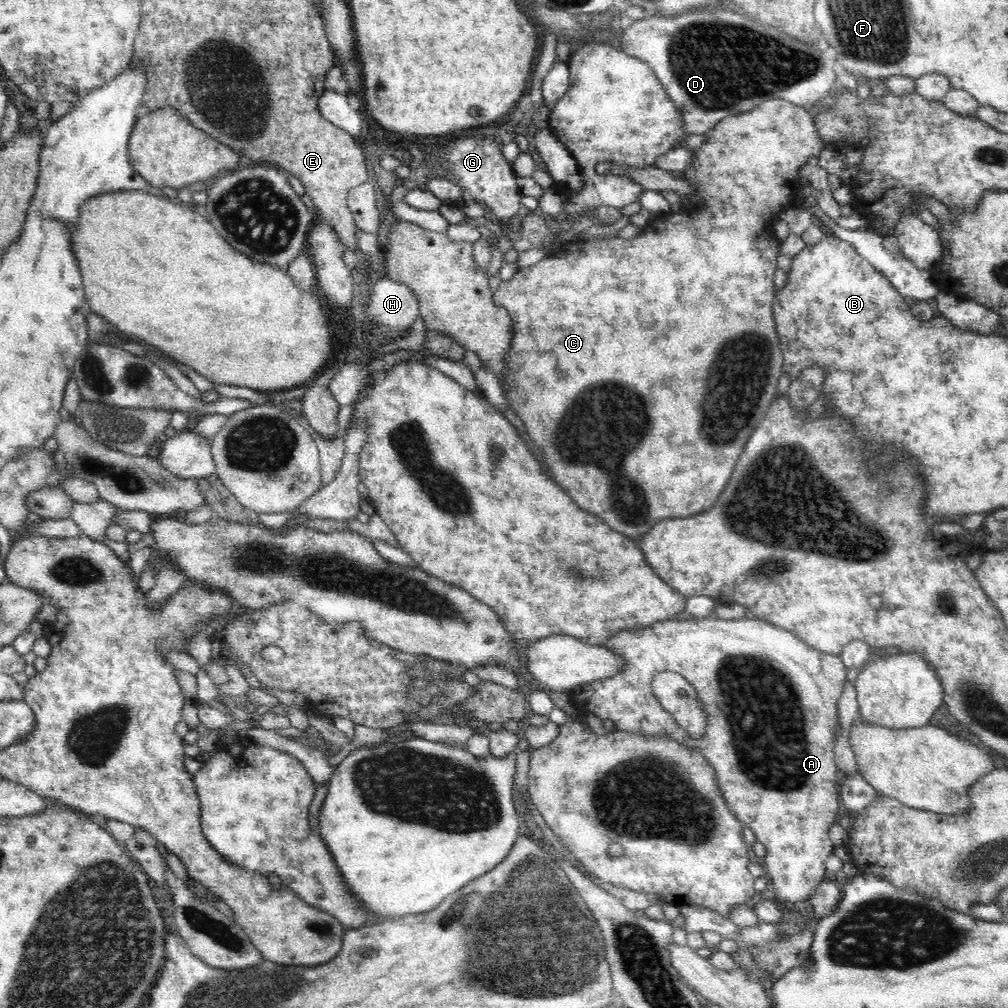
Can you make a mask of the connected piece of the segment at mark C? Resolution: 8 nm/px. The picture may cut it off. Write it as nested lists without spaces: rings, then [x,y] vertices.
[[[772,98],[758,104],[750,112],[724,118],[714,130],[710,130],[705,143],[694,150],[696,160],[683,170],[684,179],[699,192],[698,212],[674,212],[668,218],[666,230],[658,232],[656,236],[654,232],[641,232],[636,240],[630,241],[614,233],[598,232],[593,241],[579,238],[562,244],[553,254],[528,267],[519,268],[510,280],[501,282],[493,294],[496,306],[503,306],[513,320],[514,336],[504,358],[506,372],[500,383],[509,408],[524,422],[536,448],[546,456],[549,472],[554,472],[558,484],[566,486],[564,490],[568,490],[572,500],[576,500],[582,510],[595,515],[612,530],[629,538],[639,539],[660,520],[688,518],[704,512],[704,508],[710,508],[728,484],[736,460],[742,455],[752,431],[764,420],[776,400],[779,378],[783,373],[783,358],[772,304],[775,297],[774,271],[778,267],[776,258],[780,252],[780,243],[775,242],[776,236],[770,226],[778,220],[778,216],[773,216],[770,222],[764,220],[763,216],[767,212],[778,215],[782,209],[790,206],[794,200],[792,186],[800,182],[800,166],[806,164],[811,156],[818,158],[825,147],[814,125],[814,117],[808,113],[808,108],[804,108],[784,99]]]

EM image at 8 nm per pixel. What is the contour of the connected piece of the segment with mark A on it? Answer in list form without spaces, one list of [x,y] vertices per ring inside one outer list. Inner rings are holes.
[[[697,617],[694,620],[675,620],[666,619],[655,622],[650,626],[641,629],[626,629],[618,631],[606,640],[605,647],[614,652],[614,655],[622,657],[626,661],[623,669],[610,678],[587,682],[584,685],[578,685],[569,691],[569,698],[572,704],[580,711],[581,714],[592,713],[600,720],[612,720],[618,730],[622,732],[635,732],[644,736],[656,736],[656,734],[667,734],[672,740],[687,748],[690,752],[699,752],[712,765],[714,769],[719,791],[724,797],[726,804],[732,811],[732,814],[741,820],[746,827],[750,827],[755,837],[765,846],[765,857],[762,866],[765,874],[771,881],[774,893],[776,893],[776,902],[781,901],[790,904],[799,902],[808,902],[810,896],[814,894],[814,888],[818,888],[824,876],[826,876],[826,858],[833,853],[833,844],[830,840],[828,830],[830,826],[837,822],[838,818],[838,767],[836,766],[836,757],[834,752],[834,734],[836,734],[836,726],[838,726],[837,702],[839,701],[844,683],[846,682],[846,667],[841,657],[836,654],[827,654],[816,650],[813,646],[800,640],[795,634],[788,630],[778,628],[775,624],[769,623],[762,619],[733,619],[726,620],[722,618],[714,619],[710,617]],[[672,671],[678,673],[686,680],[692,689],[696,689],[696,695],[703,704],[703,708],[707,712],[707,724],[705,733],[700,738],[692,738],[688,731],[683,730],[681,725],[675,724],[674,717],[664,710],[660,702],[656,701],[656,694],[652,692],[652,680],[659,672]]]

